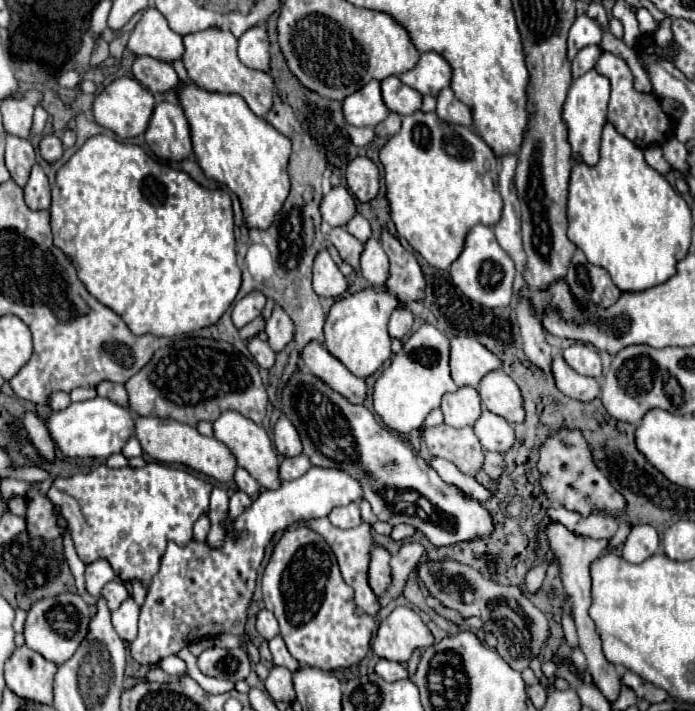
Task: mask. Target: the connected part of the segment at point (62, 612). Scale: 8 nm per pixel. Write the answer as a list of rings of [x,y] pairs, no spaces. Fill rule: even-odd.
[[[63,592],[59,596],[51,596],[51,598],[37,600],[29,608],[29,612],[27,612],[25,630],[23,630],[25,644],[31,650],[35,650],[41,656],[45,656],[47,660],[51,660],[55,664],[63,664],[65,660],[69,660],[73,656],[73,652],[77,650],[77,646],[85,638],[89,618],[91,618],[89,606],[85,604],[85,600],[79,594]]]

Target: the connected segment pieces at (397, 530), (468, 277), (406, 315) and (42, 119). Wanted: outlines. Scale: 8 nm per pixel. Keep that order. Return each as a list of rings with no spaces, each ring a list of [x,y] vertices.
[[[399,524],[399,526],[395,526],[393,532],[391,532],[391,538],[393,538],[395,542],[403,542],[405,538],[413,538],[413,536],[415,536],[415,528],[411,528],[411,526],[407,526],[407,524]]]
[[[475,224],[465,238],[463,252],[451,264],[449,272],[451,272],[455,286],[473,302],[479,302],[481,306],[487,306],[487,308],[509,306],[511,296],[513,296],[515,262],[511,260],[511,256],[507,256],[507,252],[503,252],[503,248],[499,248],[493,228],[489,228],[485,224]]]
[[[397,306],[391,314],[391,320],[389,320],[389,336],[403,340],[413,330],[413,324],[415,324],[413,312],[409,308],[399,308]]]
[[[39,106],[35,109],[33,116],[33,126],[31,128],[31,137],[42,134],[48,116],[49,114],[42,106]]]

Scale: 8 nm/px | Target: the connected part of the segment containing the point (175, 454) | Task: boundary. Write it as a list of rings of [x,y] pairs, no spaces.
[[[145,416],[145,418],[135,418],[135,436],[141,442],[141,448],[145,454],[159,462],[175,462],[175,464],[185,464],[197,472],[203,472],[219,482],[231,482],[233,472],[235,472],[235,456],[229,452],[225,444],[221,444],[217,438],[207,438],[199,434],[193,426],[181,424],[171,418],[159,418],[159,416]]]

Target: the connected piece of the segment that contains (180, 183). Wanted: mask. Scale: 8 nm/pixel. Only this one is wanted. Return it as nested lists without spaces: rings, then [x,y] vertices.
[[[111,136],[89,138],[57,170],[49,210],[55,246],[73,262],[85,288],[117,312],[137,336],[175,336],[213,326],[241,288],[229,194],[199,186],[185,172],[151,158],[135,144]]]

